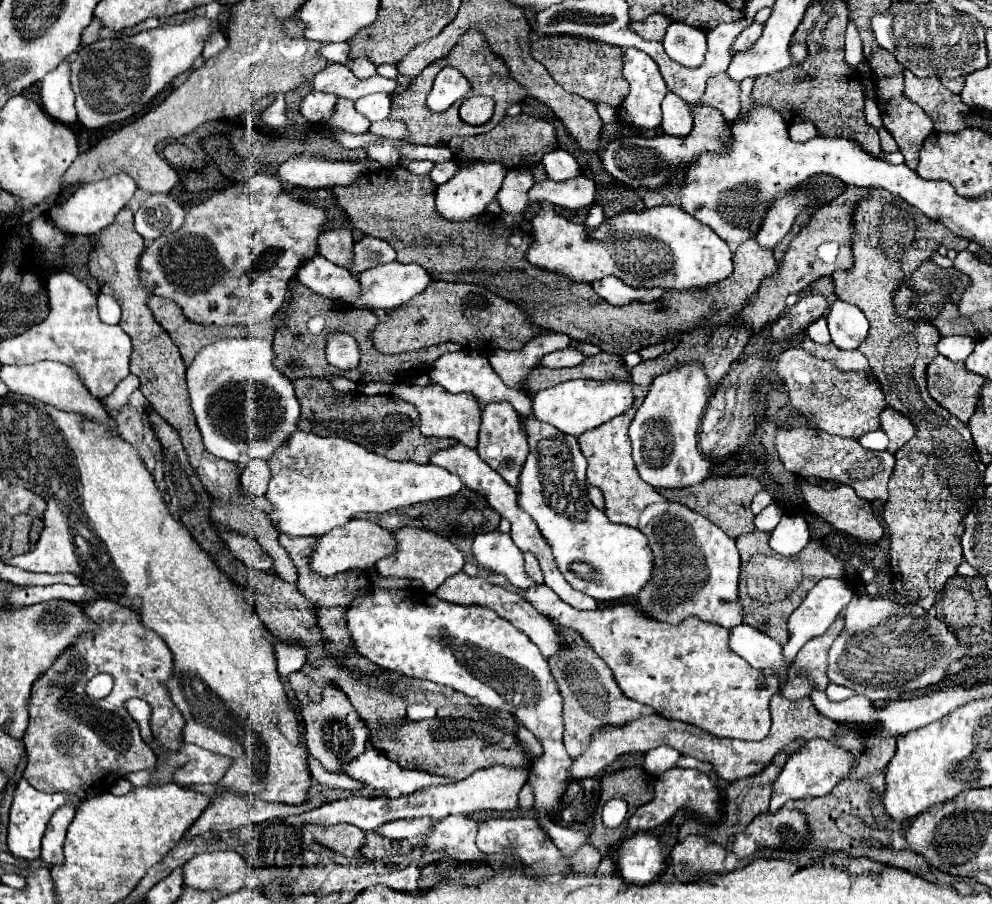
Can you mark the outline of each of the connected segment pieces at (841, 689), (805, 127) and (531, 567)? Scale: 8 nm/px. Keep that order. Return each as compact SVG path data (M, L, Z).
M829 684L825 694L831 698L831 700L847 700L851 698L855 692L851 688L845 688L845 686L837 686L837 684Z
M809 122L792 123L788 127L790 139L795 142L805 142L818 135L817 129Z
M525 552L525 570L527 570L527 574L533 578L535 584L543 584L541 566L539 566L539 562L535 560L535 556L533 556L531 552Z

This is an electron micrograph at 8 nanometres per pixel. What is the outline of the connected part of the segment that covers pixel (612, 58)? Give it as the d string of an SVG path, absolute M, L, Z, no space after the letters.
M543 36L543 38L533 38L531 54L535 60L545 64L549 74L567 92L573 92L593 104L607 104L611 108L619 108L623 96L627 94L627 80L621 74L623 52L619 46L583 42L583 38L573 38L573 36Z

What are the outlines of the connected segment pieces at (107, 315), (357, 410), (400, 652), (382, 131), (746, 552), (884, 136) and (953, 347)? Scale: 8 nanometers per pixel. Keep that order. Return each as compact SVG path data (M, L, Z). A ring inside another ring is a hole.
M99 294L99 316L107 324L117 324L121 318L121 308L113 296Z
M297 378L293 380L297 400L301 404L299 430L341 436L345 440L357 442L367 450L383 454L391 460L411 460L429 462L429 458L443 448L455 446L457 440L451 438L427 438L419 432L419 414L413 404L399 400L395 396L363 396L363 394L337 394L327 380L319 378ZM383 412L383 416L381 416Z
M375 588L367 598L359 598L359 604L353 606L347 612L347 624L349 632L353 636L353 642L357 650L377 664L379 668L399 672L409 678L423 678L431 680L435 684L451 686L471 698L475 698L481 706L487 706L495 712L509 712L513 714L527 730L535 734L535 738L543 746L543 756L531 766L529 780L535 790L535 808L545 810L541 814L547 814L553 810L567 784L569 776L567 770L571 766L571 758L563 746L563 720L561 720L561 708L563 700L559 696L559 688L549 672L547 660L541 656L539 648L519 630L515 630L505 618L501 618L495 610L485 608L481 604L451 604L445 600L435 598L433 594L421 590L421 588L409 588L405 592L387 594L379 588Z
M381 120L381 122L373 122L369 128L371 134L377 136L385 136L385 138L405 138L407 136L407 128L403 122L399 120Z
M753 530L749 534L741 534L737 540L737 548L741 556L755 556L755 552L769 552L765 544L761 544L761 532Z
M879 128L879 138L881 138L883 152L897 152L897 142L893 140L893 136L885 128Z
M947 336L937 342L937 352L953 362L965 362L973 348L975 340L971 340L969 336Z

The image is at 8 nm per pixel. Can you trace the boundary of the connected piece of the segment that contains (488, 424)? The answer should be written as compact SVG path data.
M505 400L491 402L483 408L483 420L481 420L477 452L479 452L481 460L485 460L495 472L499 472L513 488L517 488L519 472L521 472L523 462L529 454L529 446L527 446L523 426L519 422L519 414L515 412L515 408L509 402L505 402Z

